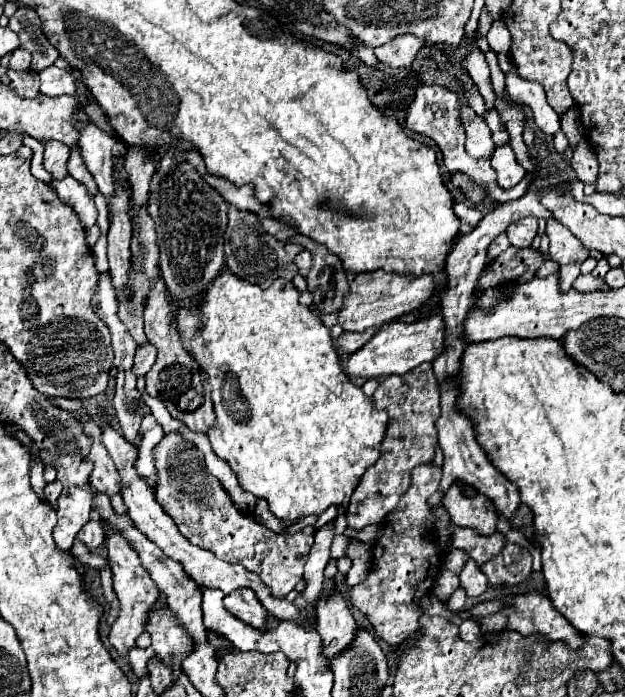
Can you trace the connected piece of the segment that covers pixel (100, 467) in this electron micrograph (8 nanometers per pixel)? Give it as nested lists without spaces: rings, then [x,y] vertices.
[[[78,409],[76,415],[82,415],[82,423],[86,423],[86,433],[94,439],[92,449],[90,449],[90,461],[94,463],[94,471],[92,471],[90,483],[92,483],[92,487],[94,487],[98,493],[104,493],[104,495],[112,497],[112,495],[116,495],[116,493],[122,491],[122,483],[118,481],[120,475],[118,475],[118,469],[114,467],[112,457],[108,455],[106,447],[102,445],[102,431],[100,431],[100,427],[86,415],[84,409]]]

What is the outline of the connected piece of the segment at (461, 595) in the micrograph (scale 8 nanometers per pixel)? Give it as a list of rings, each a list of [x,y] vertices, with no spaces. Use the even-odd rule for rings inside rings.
[[[458,589],[458,591],[446,601],[446,609],[452,611],[452,613],[458,613],[458,611],[464,607],[464,603],[466,603],[466,593],[464,593],[464,589]]]

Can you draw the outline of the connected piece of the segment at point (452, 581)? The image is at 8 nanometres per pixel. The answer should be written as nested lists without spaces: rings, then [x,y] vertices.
[[[442,569],[436,576],[436,581],[434,581],[434,595],[440,601],[446,601],[456,589],[458,589],[458,575]]]

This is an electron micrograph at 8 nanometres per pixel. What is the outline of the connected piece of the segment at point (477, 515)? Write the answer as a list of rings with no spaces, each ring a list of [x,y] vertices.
[[[456,483],[450,487],[446,497],[442,499],[442,505],[446,507],[450,521],[458,527],[472,527],[478,531],[478,535],[494,535],[496,533],[496,521],[498,511],[490,499],[476,493],[476,497],[462,495],[462,487]]]

